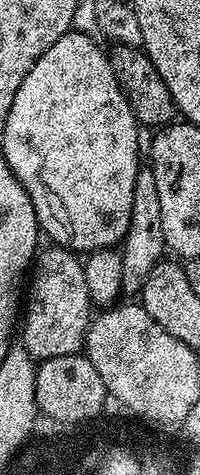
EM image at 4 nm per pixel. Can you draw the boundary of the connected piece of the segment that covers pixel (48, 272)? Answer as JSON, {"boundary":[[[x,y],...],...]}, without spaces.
{"boundary":[[[58,245],[45,247],[33,260],[31,288],[25,291],[25,314],[21,319],[21,331],[23,327],[21,344],[35,361],[80,354],[84,350],[87,329],[93,318],[89,285],[85,285],[83,259],[65,247]]]}

